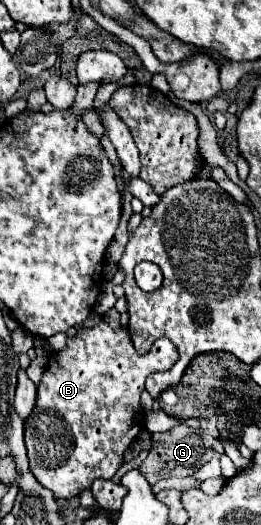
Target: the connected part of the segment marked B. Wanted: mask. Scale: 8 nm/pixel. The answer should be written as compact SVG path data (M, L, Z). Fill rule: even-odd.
M105 320L93 328L79 330L73 338L67 340L67 346L61 352L53 352L37 386L37 406L31 418L25 422L27 456L37 482L51 490L57 500L61 500L79 496L79 492L89 488L95 478L112 479L121 466L123 452L145 428L143 410L139 404L141 392L145 390L145 378L151 372L169 370L175 364L175 358L175 344L167 338L159 338L147 356L139 356L133 348L129 332L113 330Z

